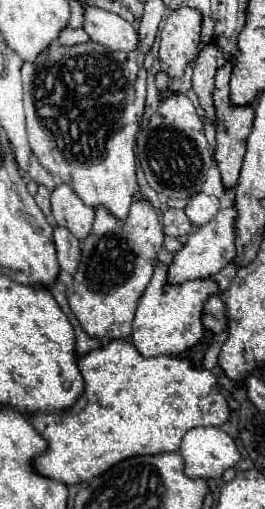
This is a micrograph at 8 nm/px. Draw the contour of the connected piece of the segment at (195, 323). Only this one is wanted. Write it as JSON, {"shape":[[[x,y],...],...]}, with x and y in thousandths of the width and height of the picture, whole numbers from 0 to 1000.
{"shape":[[[592,519],[547,578],[517,597],[494,668],[540,703],[608,699],[608,695],[668,699],[713,688],[721,680],[736,680],[766,660],[766,637],[758,637],[766,593],[796,578],[819,578],[819,558],[804,550],[713,550],[691,554],[683,562],[630,562],[623,538],[630,527]]]}

